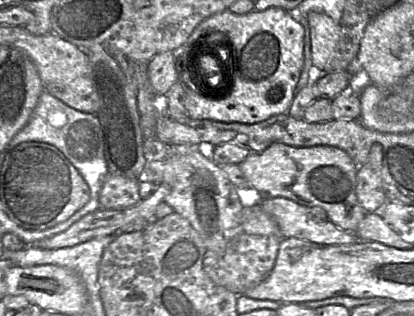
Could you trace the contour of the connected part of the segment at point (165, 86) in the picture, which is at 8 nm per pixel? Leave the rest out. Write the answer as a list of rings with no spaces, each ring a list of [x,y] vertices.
[[[173,51],[154,56],[147,63],[148,77],[154,93],[164,97],[170,88],[179,81],[176,58]]]

